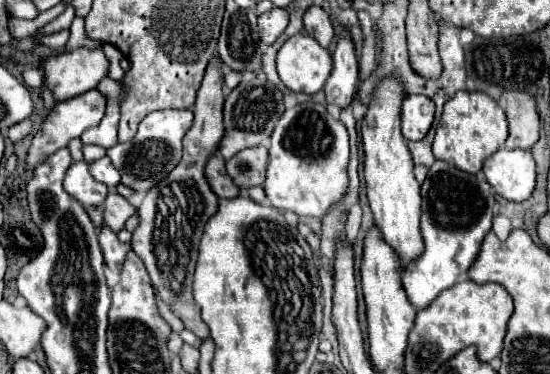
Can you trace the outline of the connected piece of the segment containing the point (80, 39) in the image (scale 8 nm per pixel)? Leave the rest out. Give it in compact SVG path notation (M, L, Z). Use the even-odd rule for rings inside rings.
M80 17L74 19L72 27L70 27L70 37L65 46L65 51L78 49L78 47L88 47L88 49L102 49L104 41L94 41L90 37L86 37L86 29L84 29L84 21Z

